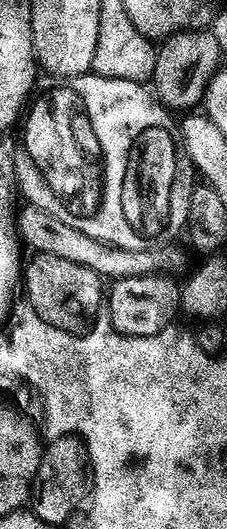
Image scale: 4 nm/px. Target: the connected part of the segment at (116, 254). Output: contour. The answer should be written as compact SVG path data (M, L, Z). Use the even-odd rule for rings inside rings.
M26 205L17 215L17 227L20 229L22 243L28 249L30 246L30 251L63 256L63 260L83 264L83 268L91 268L105 280L173 272L169 270L181 270L185 266L185 254L177 244L162 246L156 250L132 250L108 246L105 242L95 240L95 236L87 236L87 232L79 232L79 228L71 228L71 224L63 224L59 216L51 216L51 212L40 210L38 206Z

